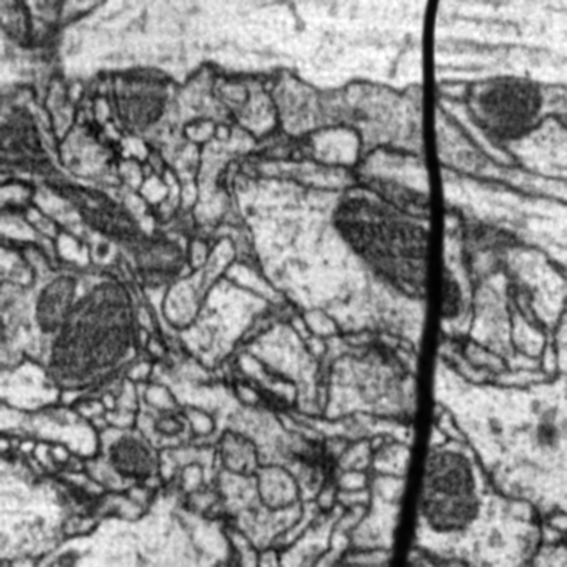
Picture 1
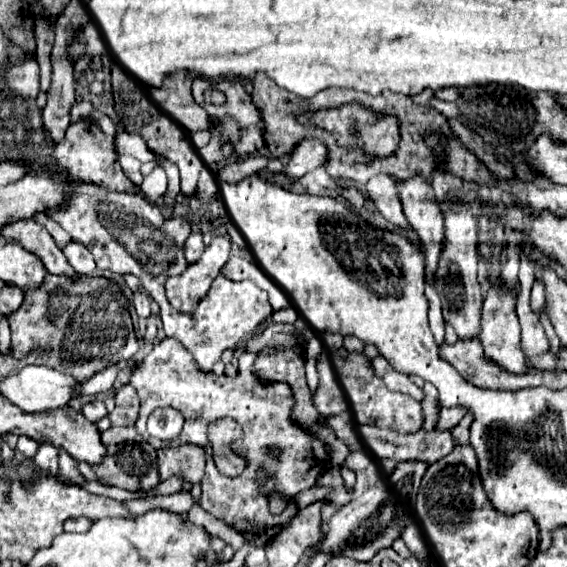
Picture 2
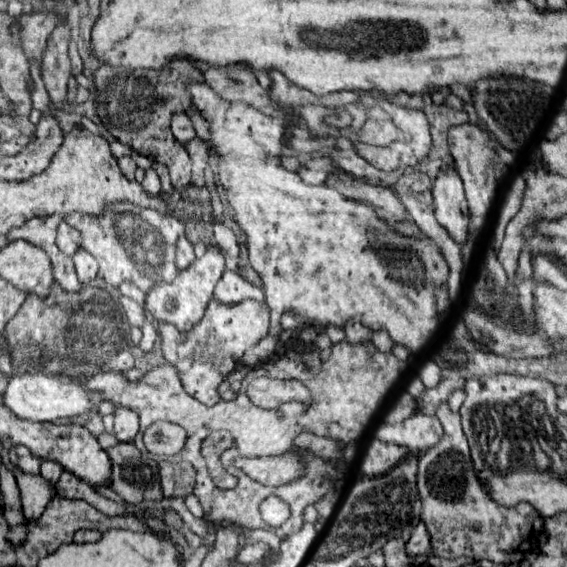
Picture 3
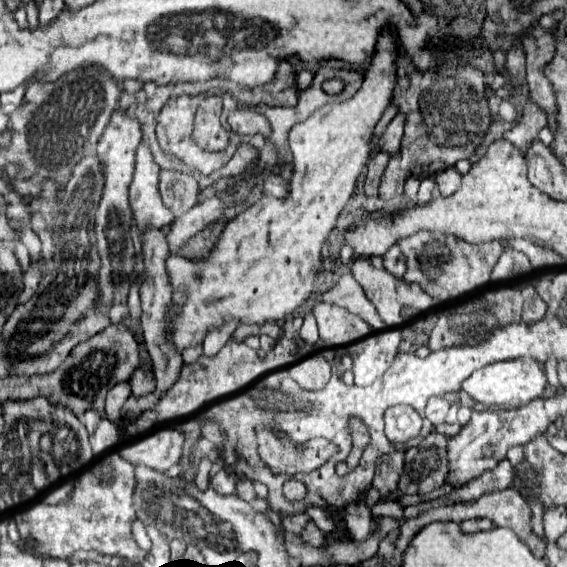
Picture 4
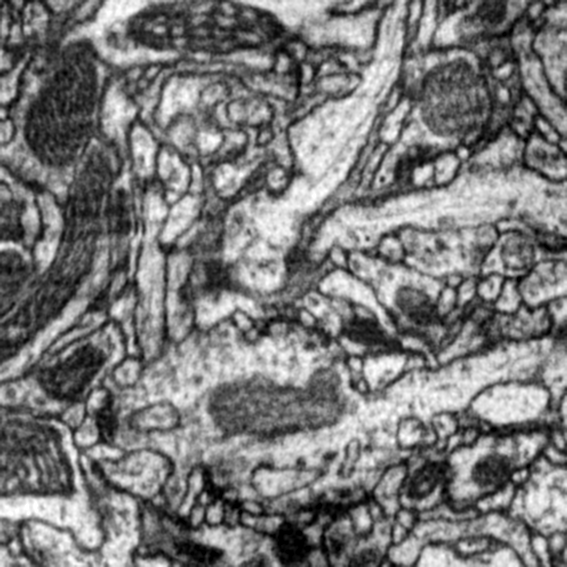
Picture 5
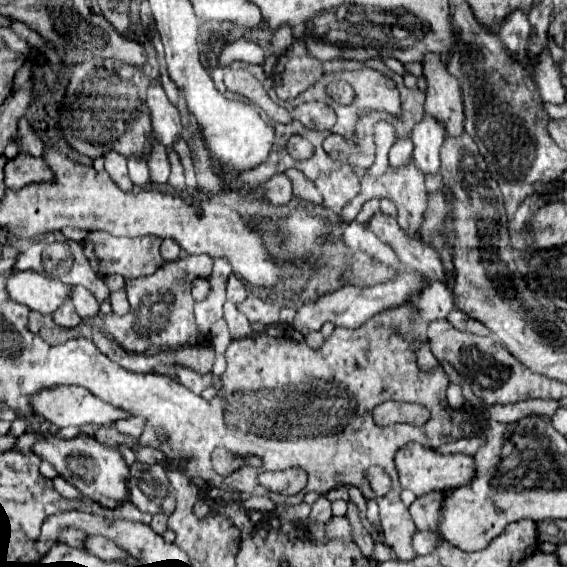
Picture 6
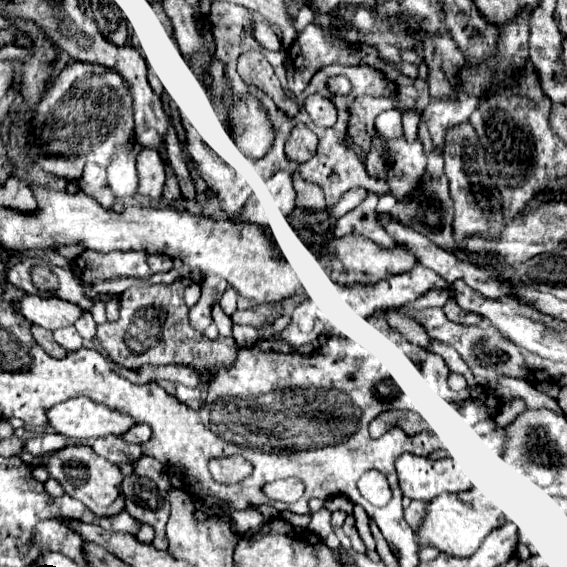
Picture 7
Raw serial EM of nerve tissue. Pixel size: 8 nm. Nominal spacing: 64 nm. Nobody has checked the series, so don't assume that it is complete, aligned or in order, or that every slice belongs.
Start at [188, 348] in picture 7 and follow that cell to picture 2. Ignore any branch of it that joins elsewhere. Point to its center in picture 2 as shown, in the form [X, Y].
[184, 291]

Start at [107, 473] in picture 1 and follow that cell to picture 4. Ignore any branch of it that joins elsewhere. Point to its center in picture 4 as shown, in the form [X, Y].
[426, 468]

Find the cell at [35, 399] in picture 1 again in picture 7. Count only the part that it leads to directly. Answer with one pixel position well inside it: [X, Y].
[78, 418]

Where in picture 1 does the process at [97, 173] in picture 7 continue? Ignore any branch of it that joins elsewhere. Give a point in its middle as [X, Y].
[131, 172]

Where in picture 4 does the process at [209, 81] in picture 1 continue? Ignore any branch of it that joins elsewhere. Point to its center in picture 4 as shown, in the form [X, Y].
[444, 112]

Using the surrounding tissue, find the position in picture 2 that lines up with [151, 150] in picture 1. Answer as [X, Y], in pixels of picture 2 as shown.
[154, 143]

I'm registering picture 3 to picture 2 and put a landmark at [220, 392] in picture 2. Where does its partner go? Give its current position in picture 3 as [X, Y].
[220, 410]

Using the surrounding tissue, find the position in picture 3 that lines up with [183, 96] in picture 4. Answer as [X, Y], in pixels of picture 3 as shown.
[399, 99]

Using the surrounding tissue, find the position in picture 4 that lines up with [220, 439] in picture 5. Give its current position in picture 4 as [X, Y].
[223, 419]

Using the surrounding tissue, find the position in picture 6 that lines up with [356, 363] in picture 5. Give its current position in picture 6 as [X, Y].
[218, 367]

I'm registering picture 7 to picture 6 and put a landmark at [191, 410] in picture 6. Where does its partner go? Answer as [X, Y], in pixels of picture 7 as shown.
[182, 418]

